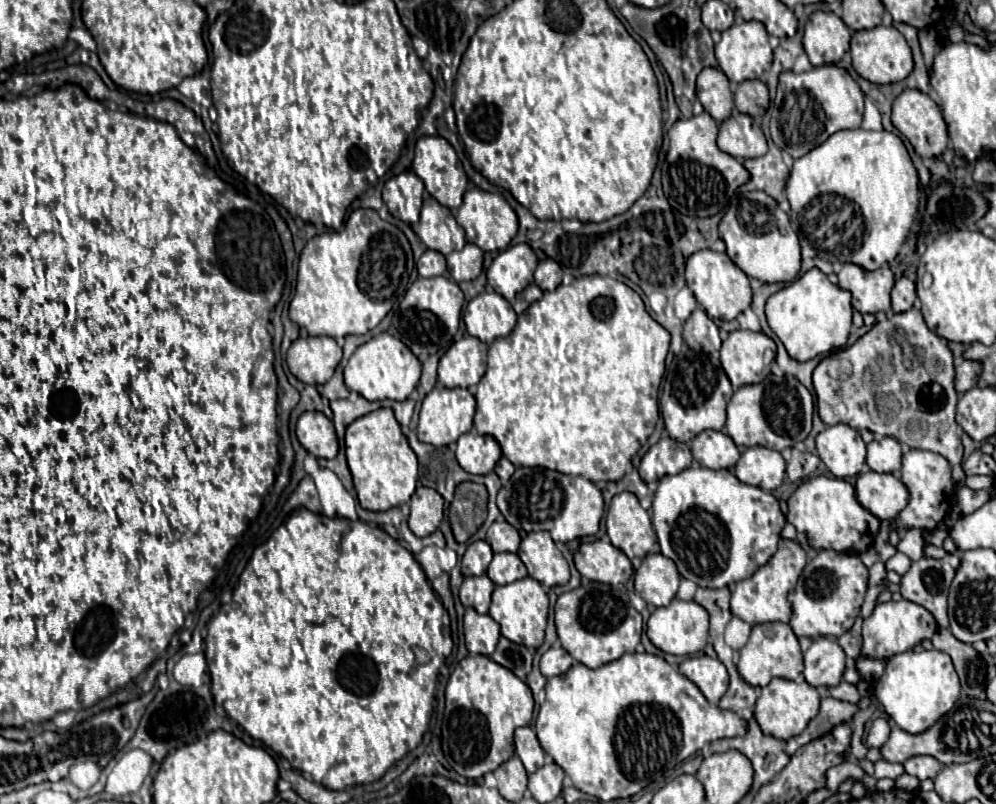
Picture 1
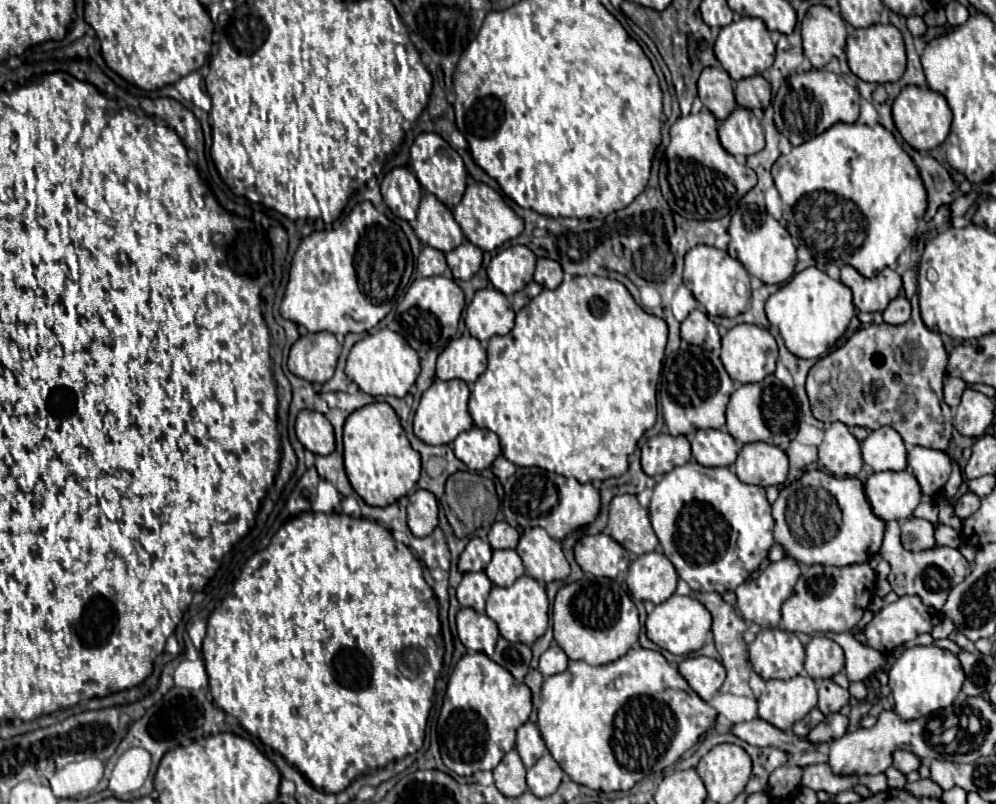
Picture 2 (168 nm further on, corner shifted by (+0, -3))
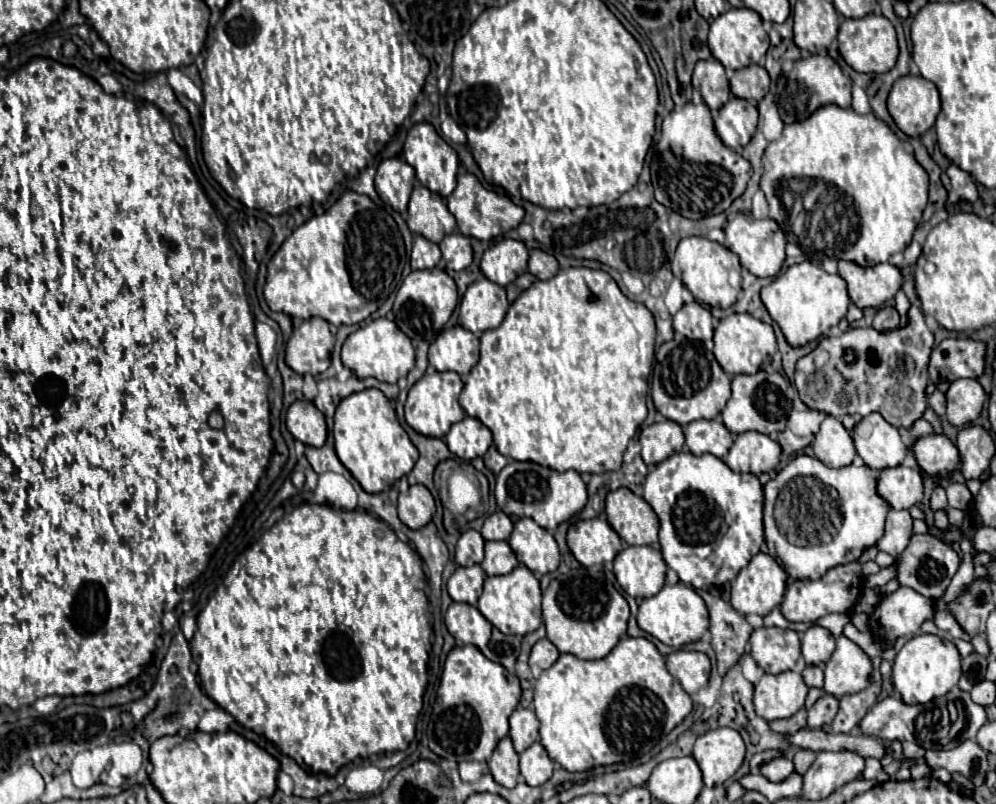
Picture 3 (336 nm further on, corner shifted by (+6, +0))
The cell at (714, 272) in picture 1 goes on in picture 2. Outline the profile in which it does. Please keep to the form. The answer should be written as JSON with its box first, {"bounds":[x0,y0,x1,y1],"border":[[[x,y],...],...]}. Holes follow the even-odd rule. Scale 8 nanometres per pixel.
{"bounds":[683,245,752,319],"border":[[[697,245],[685,255],[683,285],[695,295],[695,299],[705,307],[709,315],[732,319],[748,311],[752,292],[750,279],[751,276],[737,259],[729,257],[727,251],[721,251],[717,247]],[[742,287],[747,287],[745,295],[742,295]]]}

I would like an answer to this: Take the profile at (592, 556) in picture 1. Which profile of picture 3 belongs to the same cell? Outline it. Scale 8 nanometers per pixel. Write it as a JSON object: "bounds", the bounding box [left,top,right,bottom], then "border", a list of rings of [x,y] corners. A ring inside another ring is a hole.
{"bounds":[567,520,623,566],"border":[[[579,520],[567,532],[567,546],[573,556],[585,566],[603,566],[613,562],[623,550],[623,540],[611,530],[607,520]]]}

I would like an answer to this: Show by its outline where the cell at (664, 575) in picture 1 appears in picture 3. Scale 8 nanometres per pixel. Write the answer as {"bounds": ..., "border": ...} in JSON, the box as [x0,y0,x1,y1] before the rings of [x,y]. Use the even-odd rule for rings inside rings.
{"bounds":[615,546,667,598],"border":[[[627,546],[615,558],[615,578],[633,598],[651,598],[665,584],[667,564],[653,546]]]}

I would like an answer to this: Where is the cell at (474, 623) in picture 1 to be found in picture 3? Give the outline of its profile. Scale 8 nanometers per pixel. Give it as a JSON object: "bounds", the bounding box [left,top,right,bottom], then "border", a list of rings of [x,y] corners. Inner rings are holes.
{"bounds":[445,602,493,648],"border":[[[453,602],[447,608],[445,626],[455,640],[459,640],[461,644],[473,644],[477,648],[487,646],[493,630],[489,620],[475,606],[459,602]]]}

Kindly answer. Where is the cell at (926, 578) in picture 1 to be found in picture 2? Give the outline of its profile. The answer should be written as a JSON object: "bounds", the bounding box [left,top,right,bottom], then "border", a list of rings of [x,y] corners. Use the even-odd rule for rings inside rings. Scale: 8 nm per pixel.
{"bounds":[879,521,971,609],"border":[[[897,521],[887,523],[885,539],[883,539],[883,547],[881,547],[879,555],[885,561],[889,561],[889,565],[891,565],[889,583],[893,587],[893,591],[897,595],[919,595],[923,599],[923,603],[933,609],[941,609],[947,601],[949,591],[971,573],[967,559],[953,547],[933,547],[933,549],[927,549],[921,553],[907,551],[899,543],[899,523]]]}

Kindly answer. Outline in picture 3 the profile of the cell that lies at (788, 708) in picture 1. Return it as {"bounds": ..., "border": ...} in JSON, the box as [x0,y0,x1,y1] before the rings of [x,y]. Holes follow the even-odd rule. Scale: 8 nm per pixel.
{"bounds":[755,672,807,720],"border":[[[783,672],[783,674],[765,674],[755,684],[755,712],[771,720],[791,718],[799,708],[805,704],[807,696],[807,684],[799,672]]]}

